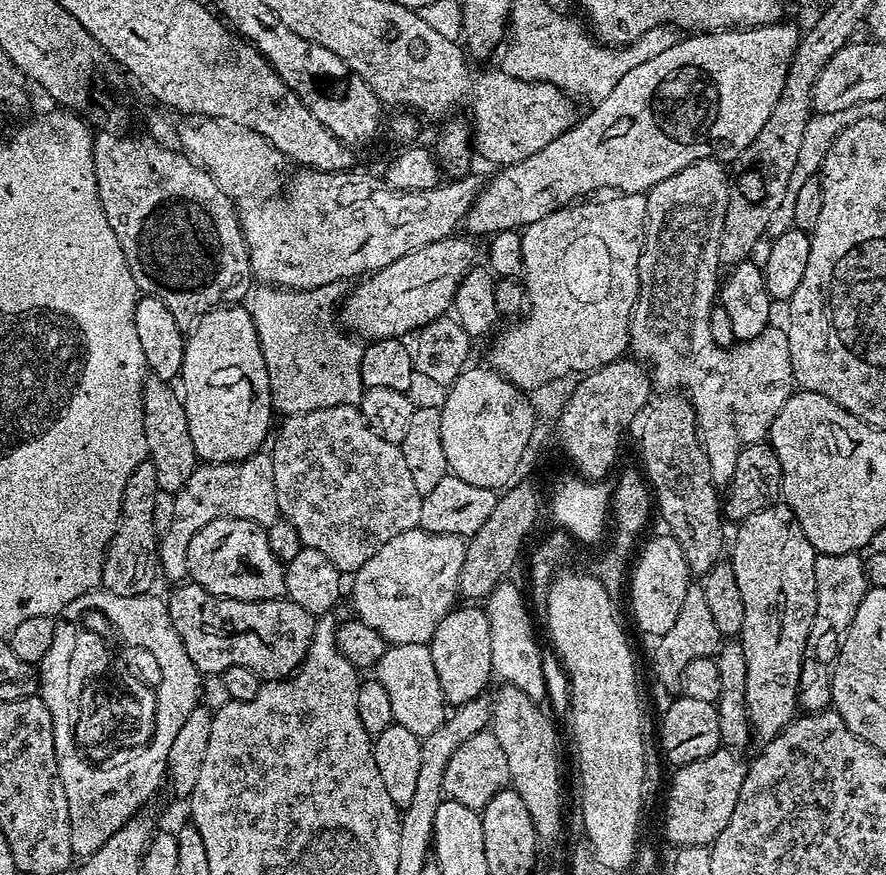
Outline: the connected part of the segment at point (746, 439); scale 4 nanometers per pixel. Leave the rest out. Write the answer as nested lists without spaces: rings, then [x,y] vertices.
[[[715,158],[699,160],[686,166],[686,170],[678,170],[678,174],[658,182],[647,192],[647,197],[652,200],[652,232],[645,228],[644,236],[652,236],[652,240],[688,240],[688,252],[684,252],[680,260],[664,260],[664,264],[655,264],[655,268],[660,268],[660,272],[656,272],[660,280],[672,280],[672,292],[668,292],[668,296],[660,296],[660,292],[640,288],[640,297],[636,300],[628,327],[631,355],[650,369],[653,385],[664,394],[687,396],[694,406],[700,444],[706,450],[710,474],[718,486],[726,486],[732,481],[740,451],[747,444],[759,444],[767,437],[778,410],[782,410],[794,391],[788,334],[783,327],[769,326],[752,340],[737,343],[731,348],[720,348],[710,334],[710,310],[718,290],[712,287],[708,248],[696,248],[692,240],[722,238],[722,222],[726,218],[730,187],[730,176],[724,173],[724,168],[725,165]]]

